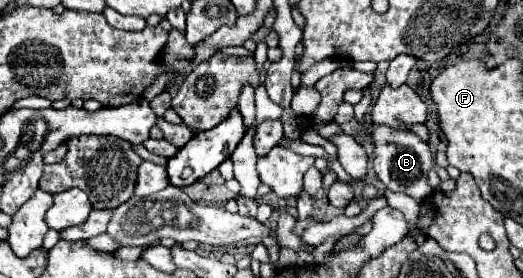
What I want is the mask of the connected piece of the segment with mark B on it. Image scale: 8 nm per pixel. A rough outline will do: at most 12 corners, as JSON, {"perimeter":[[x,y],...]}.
{"perimeter":[[371,89],[355,105],[367,123],[377,177],[391,191],[429,197],[429,145],[367,119]]}

